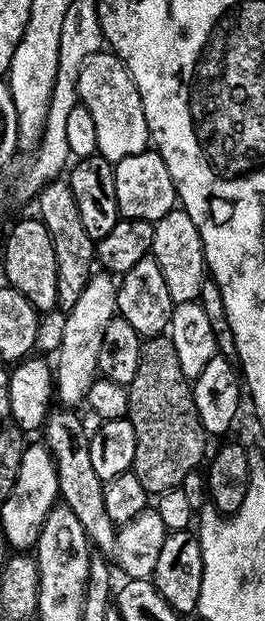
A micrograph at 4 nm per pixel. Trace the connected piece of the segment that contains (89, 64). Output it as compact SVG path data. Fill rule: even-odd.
M112 52L93 54L83 64L77 81L80 105L91 112L95 119L95 133L99 140L97 153L116 164L127 156L143 152L151 142L147 128L147 116L143 116L143 100L131 72L123 60Z

